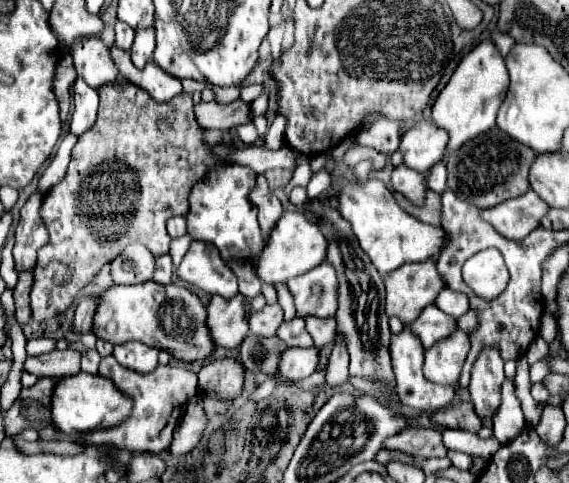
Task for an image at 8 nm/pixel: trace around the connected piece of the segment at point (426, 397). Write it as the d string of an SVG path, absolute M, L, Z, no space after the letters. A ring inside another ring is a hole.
M404 329L398 335L392 335L390 355L392 355L394 375L396 375L396 391L400 395L402 405L406 405L414 411L436 411L436 409L442 409L452 403L452 399L458 391L458 385L436 385L436 383L430 383L424 379L424 375L422 375L424 347L422 347L420 339L410 329Z

